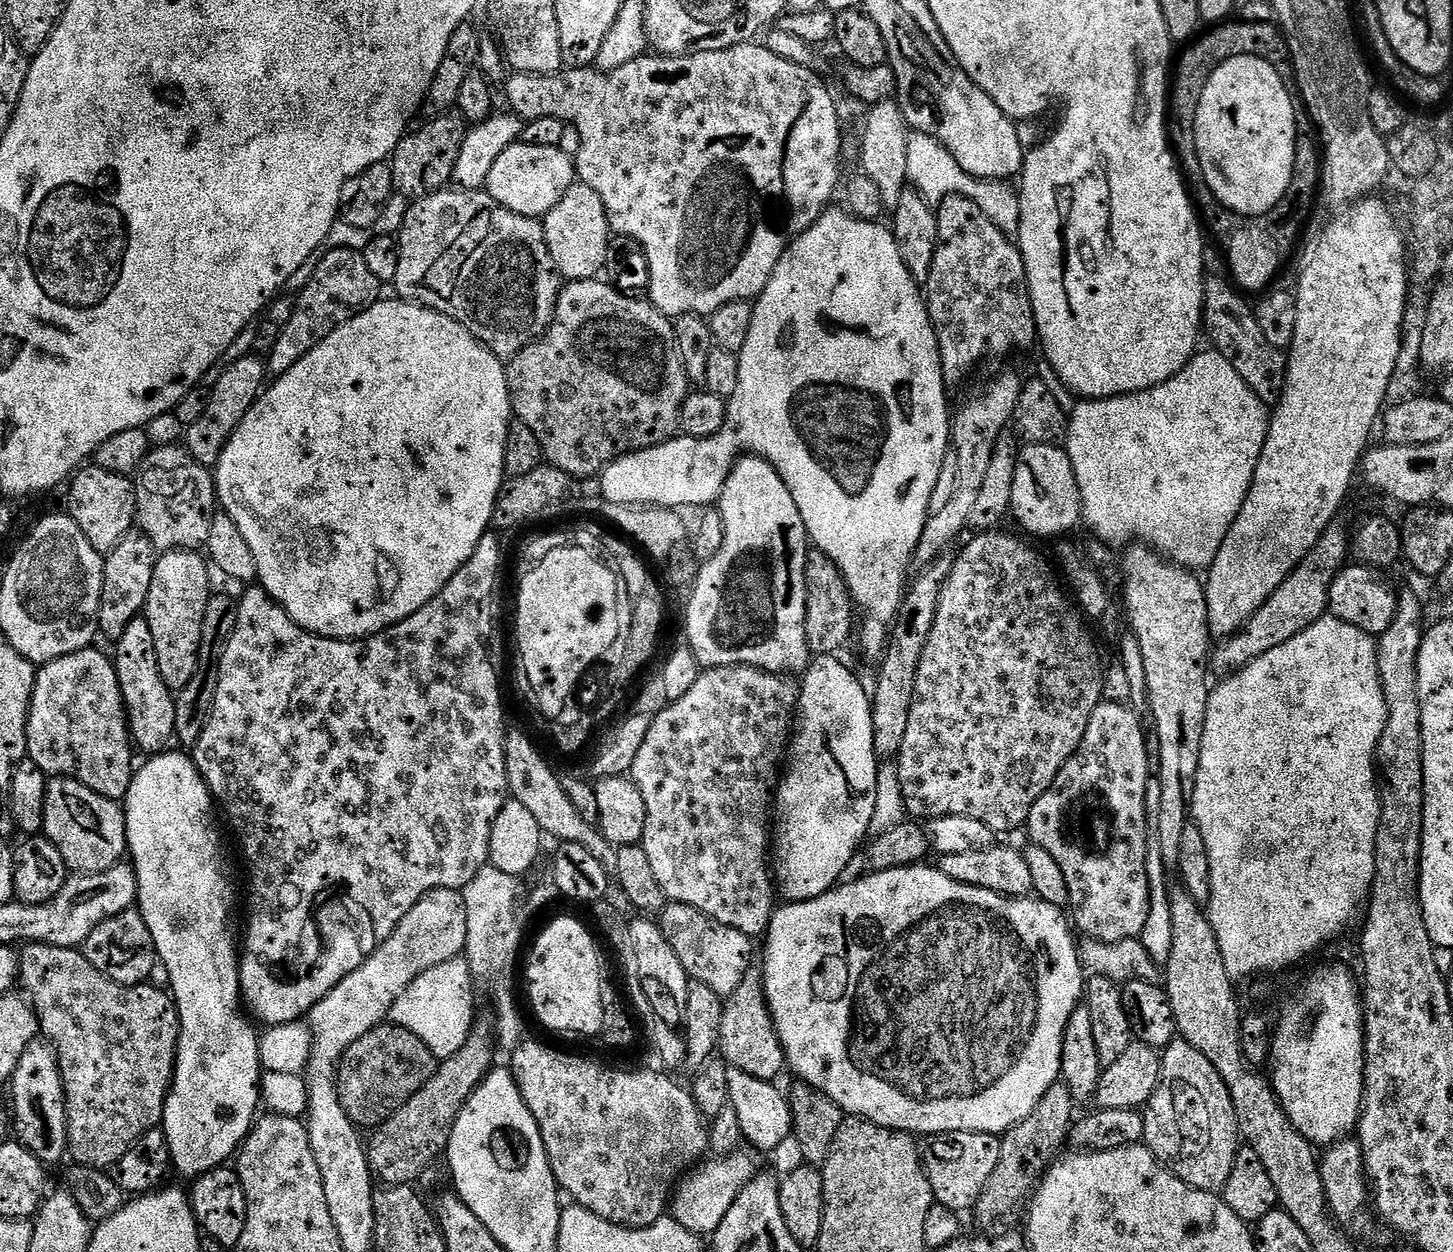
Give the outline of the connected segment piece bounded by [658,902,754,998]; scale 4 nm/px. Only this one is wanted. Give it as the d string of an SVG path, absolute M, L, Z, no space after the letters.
M671 902L659 913L658 923L674 954L678 954L678 962L682 962L688 977L706 982L706 986L714 990L717 998L727 998L734 994L749 974L754 940L753 937L742 934L742 930L734 930L734 926L726 926L710 918L694 906Z

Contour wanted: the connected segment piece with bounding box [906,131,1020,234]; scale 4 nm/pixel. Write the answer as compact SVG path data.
M909 131L906 146L906 166L911 187L922 193L929 202L939 202L948 196L965 196L973 200L1003 232L1016 234L1020 231L1020 193L1007 180L980 180L972 176L954 158L954 154L930 134Z

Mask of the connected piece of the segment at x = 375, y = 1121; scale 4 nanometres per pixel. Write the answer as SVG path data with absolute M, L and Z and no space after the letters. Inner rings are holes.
M385 1022L370 1032L372 1036L365 1035L368 1037L368 1123L364 1128L375 1130L414 1094L418 1094L418 1090L422 1090L422 1086L426 1086L428 1079L436 1074L438 1061L436 1055L426 1046L426 1042L422 1042L422 1038L418 1038L418 1034L406 1030L400 1024Z

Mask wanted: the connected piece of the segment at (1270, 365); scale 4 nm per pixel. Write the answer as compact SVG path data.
M1209 275L1204 286L1203 327L1206 329L1207 339L1209 336L1216 343L1213 344L1215 351L1221 352L1234 366L1234 370L1238 370L1238 374L1242 374L1242 378L1252 387L1256 397L1266 406L1274 406L1279 402L1280 393L1284 390L1289 357L1281 349L1270 346L1270 342L1266 342L1266 334L1262 334L1262 326L1258 326L1258 318L1253 305L1251 303L1248 305L1243 300L1245 297L1227 279L1225 280L1220 276Z

